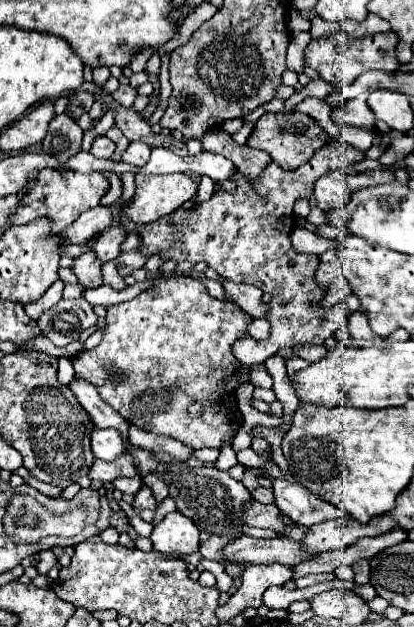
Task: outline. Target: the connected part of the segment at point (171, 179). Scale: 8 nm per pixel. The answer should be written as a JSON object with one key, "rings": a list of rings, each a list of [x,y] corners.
{"rings":[[[139,174],[135,176],[135,196],[125,206],[125,214],[133,222],[151,224],[175,212],[197,192],[197,182],[183,174]]]}

